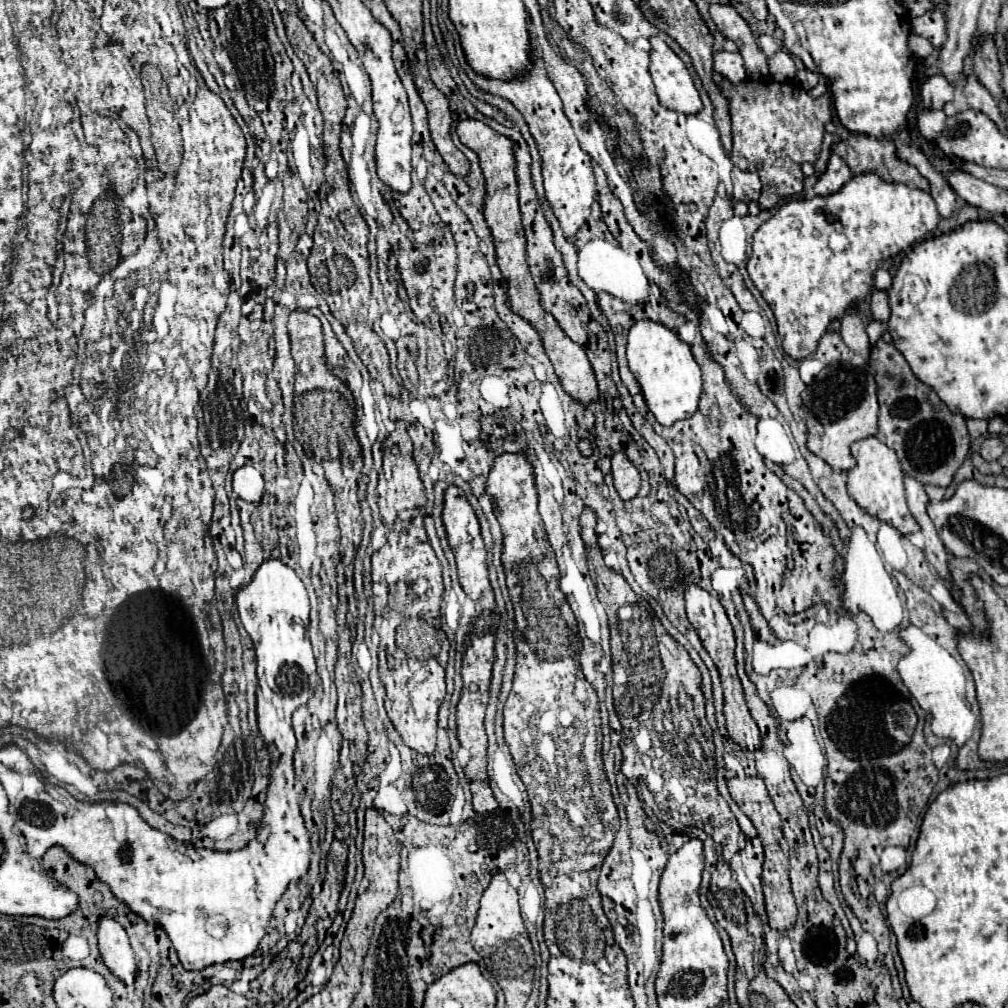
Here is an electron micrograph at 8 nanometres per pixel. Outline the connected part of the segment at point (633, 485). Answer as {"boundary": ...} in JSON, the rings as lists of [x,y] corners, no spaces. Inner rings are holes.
{"boundary":[[[623,452],[613,454],[611,476],[613,476],[613,484],[615,484],[615,490],[621,500],[635,498],[635,494],[639,492],[639,486],[641,486],[641,478],[639,478],[637,468],[629,462],[629,458]]]}

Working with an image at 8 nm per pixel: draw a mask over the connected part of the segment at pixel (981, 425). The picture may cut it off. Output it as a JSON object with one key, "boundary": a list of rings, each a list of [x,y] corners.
{"boundary":[[[967,420],[967,430],[971,438],[977,438],[981,434],[987,434],[987,422],[985,420]]]}

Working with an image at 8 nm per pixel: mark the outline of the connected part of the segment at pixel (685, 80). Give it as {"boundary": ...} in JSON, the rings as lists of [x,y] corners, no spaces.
{"boundary":[[[653,36],[649,38],[649,42],[651,42],[649,72],[655,84],[659,104],[667,110],[697,114],[703,104],[685,64],[661,38]]]}

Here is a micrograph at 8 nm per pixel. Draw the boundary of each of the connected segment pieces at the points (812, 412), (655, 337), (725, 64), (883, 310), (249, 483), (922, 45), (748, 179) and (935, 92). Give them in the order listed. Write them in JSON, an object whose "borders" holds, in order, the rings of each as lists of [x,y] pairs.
{"borders":[[[[835,364],[825,366],[819,376],[805,388],[803,406],[805,406],[805,424],[807,424],[807,448],[823,458],[835,470],[851,470],[855,460],[849,452],[849,446],[855,440],[875,436],[877,432],[877,388],[873,376],[863,366]]],[[[639,320],[629,332],[627,360],[629,370],[641,386],[647,408],[659,424],[671,426],[697,412],[701,396],[701,370],[691,354],[691,348],[683,344],[673,330],[651,320]]],[[[717,52],[713,56],[713,70],[715,70],[715,74],[727,78],[731,84],[739,84],[739,82],[745,80],[745,70],[743,70],[741,54]]],[[[873,290],[871,294],[871,314],[877,322],[887,322],[889,320],[889,298],[887,292]]],[[[241,466],[233,474],[233,492],[245,502],[259,502],[263,498],[263,476],[255,466]]],[[[911,34],[911,36],[909,36],[909,48],[911,48],[911,52],[913,52],[917,58],[921,58],[921,60],[925,60],[925,58],[933,52],[931,42],[929,42],[927,38],[923,38],[923,36],[917,36],[917,34]]],[[[733,170],[731,172],[733,180],[733,200],[735,202],[757,202],[761,196],[761,182],[757,174],[743,172],[743,170]]],[[[935,74],[927,78],[921,86],[921,104],[925,110],[943,110],[943,106],[953,98],[953,86],[941,76]]]]}

